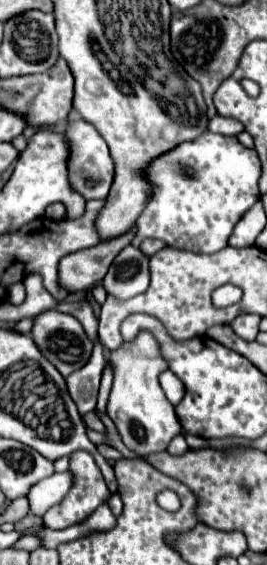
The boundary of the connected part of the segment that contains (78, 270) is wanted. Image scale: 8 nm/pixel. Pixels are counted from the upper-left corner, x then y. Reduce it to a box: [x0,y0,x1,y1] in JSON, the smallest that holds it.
[60,227,136,293]

